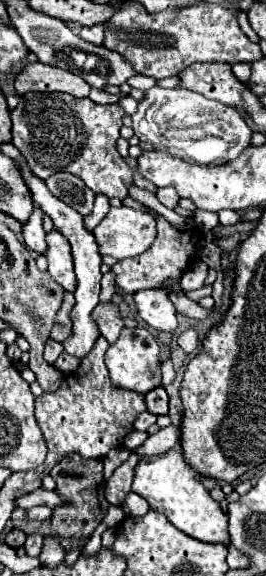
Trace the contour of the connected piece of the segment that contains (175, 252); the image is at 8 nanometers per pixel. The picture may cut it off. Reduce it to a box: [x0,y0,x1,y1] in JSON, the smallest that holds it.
[111,210,201,292]

